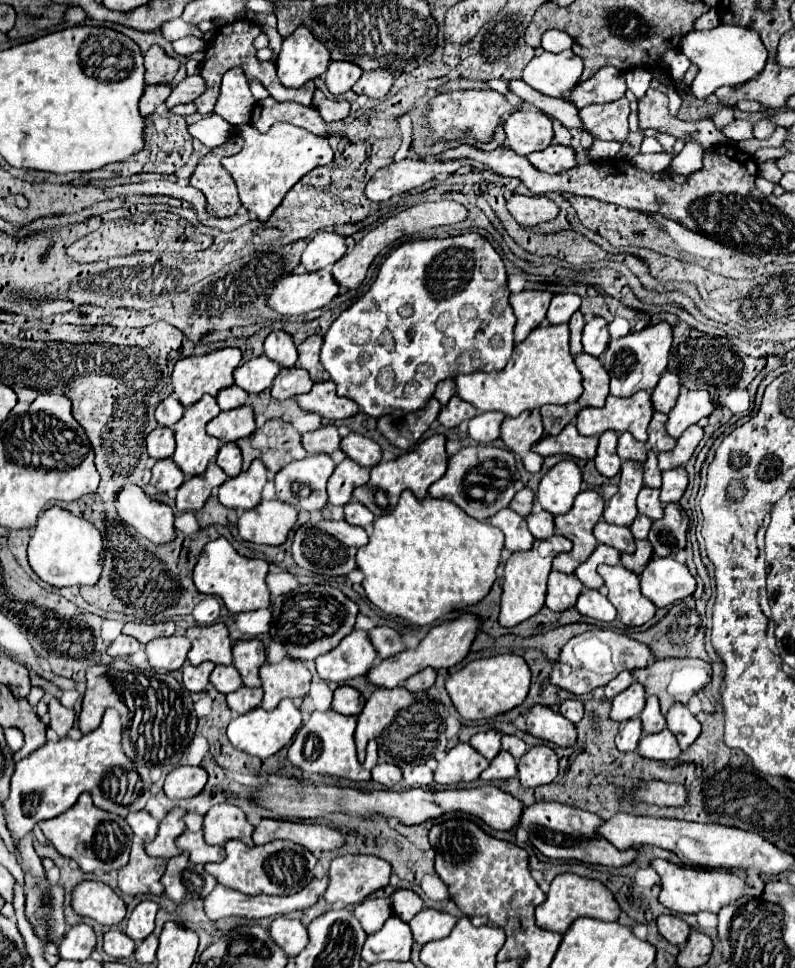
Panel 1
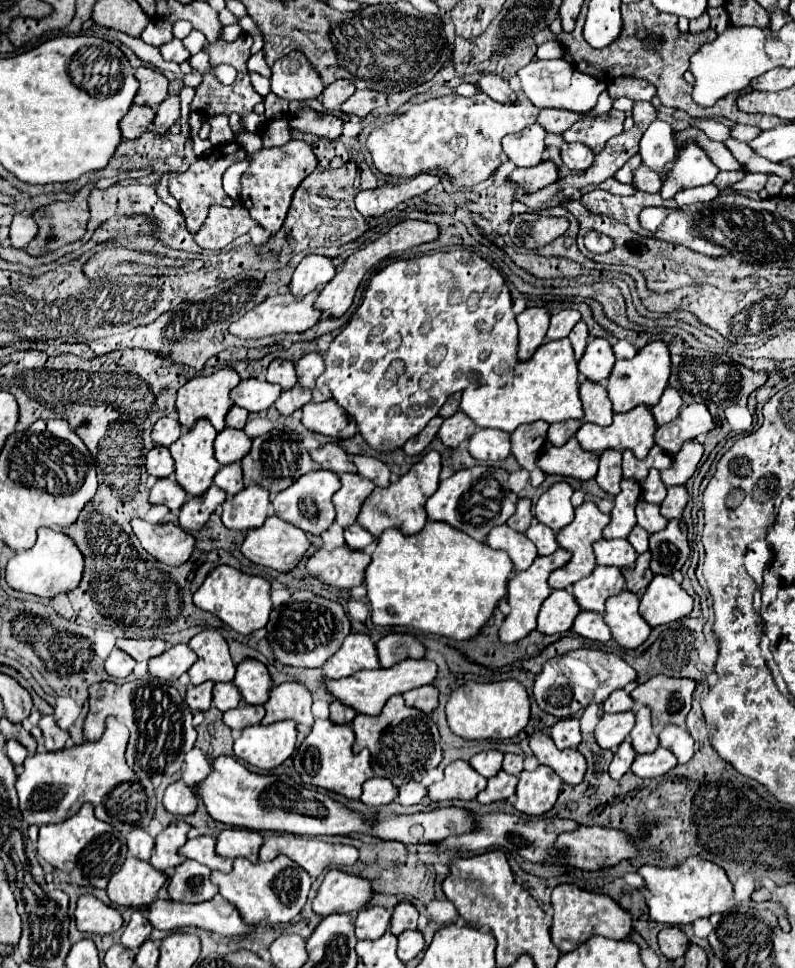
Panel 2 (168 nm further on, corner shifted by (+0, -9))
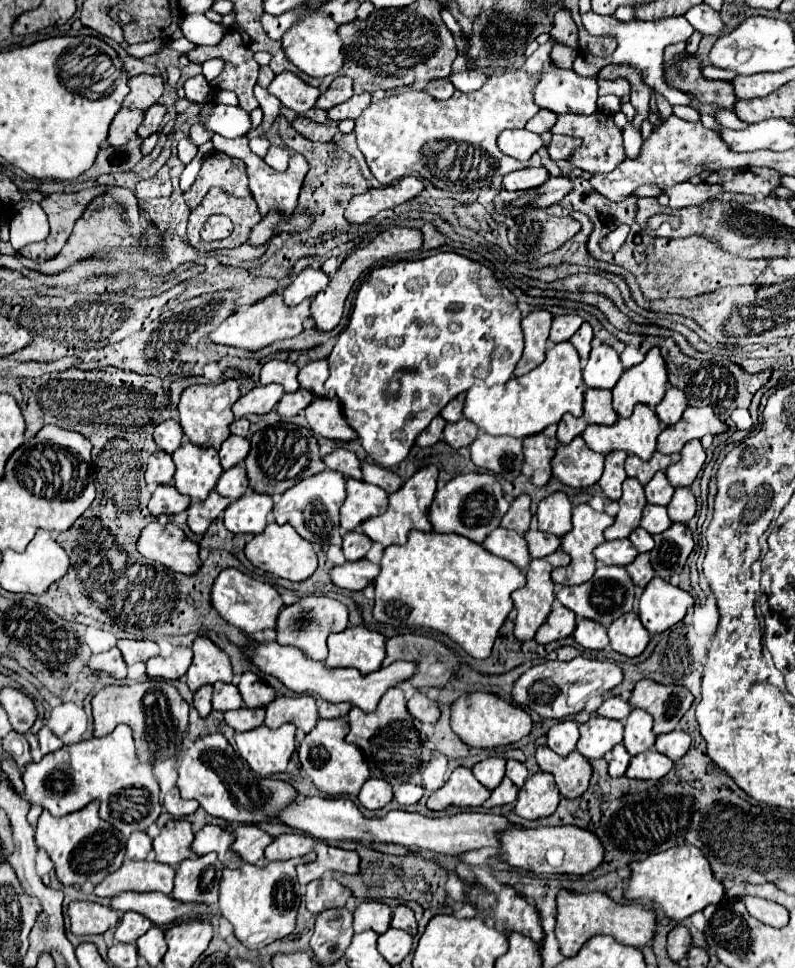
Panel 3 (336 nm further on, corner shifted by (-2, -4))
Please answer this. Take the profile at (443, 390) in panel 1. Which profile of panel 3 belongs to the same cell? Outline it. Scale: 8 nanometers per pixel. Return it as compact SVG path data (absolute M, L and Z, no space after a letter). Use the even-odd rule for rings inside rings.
M459 394L455 400L451 400L451 402L443 408L441 416L443 416L447 422L457 422L457 420L461 420L461 418L463 418L463 400L465 400L465 394Z

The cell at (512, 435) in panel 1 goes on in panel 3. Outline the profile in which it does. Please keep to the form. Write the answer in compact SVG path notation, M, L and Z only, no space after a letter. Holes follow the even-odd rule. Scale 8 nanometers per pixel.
M547 426L545 432L539 432L539 436L529 436L523 440L525 462L535 470L531 476L531 482L537 486L543 486L551 478L549 462L555 454L555 448L559 446L555 432L557 432L557 426Z

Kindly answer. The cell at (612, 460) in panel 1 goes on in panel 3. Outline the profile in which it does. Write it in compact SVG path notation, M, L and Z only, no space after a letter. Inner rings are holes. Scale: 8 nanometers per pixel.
M611 452L605 456L605 470L599 480L599 486L603 488L605 496L611 500L621 498L621 484L627 478L625 468L623 468L625 458L627 458L625 452Z

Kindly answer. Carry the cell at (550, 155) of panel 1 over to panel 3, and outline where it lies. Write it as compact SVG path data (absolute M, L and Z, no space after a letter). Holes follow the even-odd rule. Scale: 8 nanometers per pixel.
M543 166L523 168L523 170L515 170L515 172L507 174L503 178L503 188L505 190L529 190L529 188L537 188L547 178L549 178L549 172Z

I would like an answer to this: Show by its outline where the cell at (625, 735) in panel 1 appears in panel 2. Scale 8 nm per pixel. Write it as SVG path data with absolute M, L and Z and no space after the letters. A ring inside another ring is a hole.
M623 741L623 743L619 745L619 749L617 749L617 753L615 753L611 765L609 765L609 775L611 775L613 779L621 779L621 777L629 771L633 759L635 759L633 747L629 745L629 741Z

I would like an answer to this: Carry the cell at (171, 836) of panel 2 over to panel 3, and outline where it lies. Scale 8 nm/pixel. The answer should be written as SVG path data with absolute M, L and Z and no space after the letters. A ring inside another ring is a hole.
M169 820L161 834L153 840L153 850L157 854L157 860L169 866L181 864L185 858L195 858L191 852L193 842L193 830L187 820Z

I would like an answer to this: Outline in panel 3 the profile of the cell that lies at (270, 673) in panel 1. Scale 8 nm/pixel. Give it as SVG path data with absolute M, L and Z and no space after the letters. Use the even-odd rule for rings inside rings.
M309 694L301 696L279 696L271 704L267 704L267 718L265 726L279 728L287 722L295 724L297 728L311 732L319 720L315 698Z

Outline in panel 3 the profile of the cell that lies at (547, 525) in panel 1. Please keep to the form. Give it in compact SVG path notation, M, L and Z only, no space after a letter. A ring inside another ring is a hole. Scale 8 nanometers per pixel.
M529 530L525 534L525 540L529 544L529 552L533 558L545 558L553 554L561 544L557 536L551 536L549 532L539 532L539 530Z

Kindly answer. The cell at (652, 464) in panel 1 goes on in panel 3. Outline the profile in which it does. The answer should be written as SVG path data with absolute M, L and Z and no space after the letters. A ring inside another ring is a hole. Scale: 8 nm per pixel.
M657 472L649 484L645 484L645 494L647 494L647 502L651 504L661 504L667 506L671 496L673 496L673 486L669 484L667 476L663 472Z

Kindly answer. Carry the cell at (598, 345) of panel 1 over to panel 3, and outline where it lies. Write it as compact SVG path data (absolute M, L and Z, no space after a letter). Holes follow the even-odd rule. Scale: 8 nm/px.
M595 346L587 358L587 364L583 368L583 382L589 388L613 388L619 380L619 374L623 372L623 364L617 356L617 352L607 346Z

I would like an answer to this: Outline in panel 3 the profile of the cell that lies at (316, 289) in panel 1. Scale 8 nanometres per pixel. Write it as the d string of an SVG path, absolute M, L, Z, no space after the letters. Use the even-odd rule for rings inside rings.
M271 294L271 296L263 298L263 300L247 306L245 310L239 310L233 316L229 316L217 330L211 332L209 340L217 342L217 344L239 346L239 348L245 348L245 350L259 350L259 348L269 346L275 340L293 338L293 336L303 332L303 322L311 318L309 304L311 304L311 300L307 298L297 306L287 306L283 302L281 294Z

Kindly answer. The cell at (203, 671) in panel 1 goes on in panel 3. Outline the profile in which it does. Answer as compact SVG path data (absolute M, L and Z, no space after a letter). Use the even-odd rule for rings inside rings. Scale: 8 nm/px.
M205 684L203 688L199 688L195 692L195 700L193 700L193 706L197 708L197 712L201 716L207 716L211 712L211 694L213 694L213 686Z

